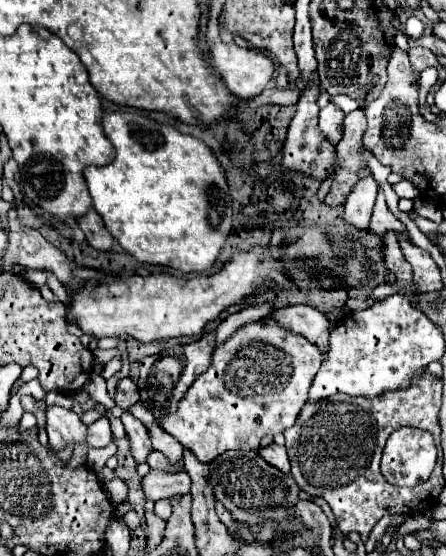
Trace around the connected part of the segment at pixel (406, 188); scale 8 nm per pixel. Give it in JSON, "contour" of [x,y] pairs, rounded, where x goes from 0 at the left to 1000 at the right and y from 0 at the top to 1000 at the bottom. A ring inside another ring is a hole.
{"contour":[[[897,326],[897,329],[879,333],[879,336],[883,336],[883,344],[888,344],[888,351],[892,351],[892,354],[933,358],[933,354],[942,351],[942,340],[937,340],[937,336],[928,336],[928,333],[924,333],[924,329],[915,329],[915,326]]]}

